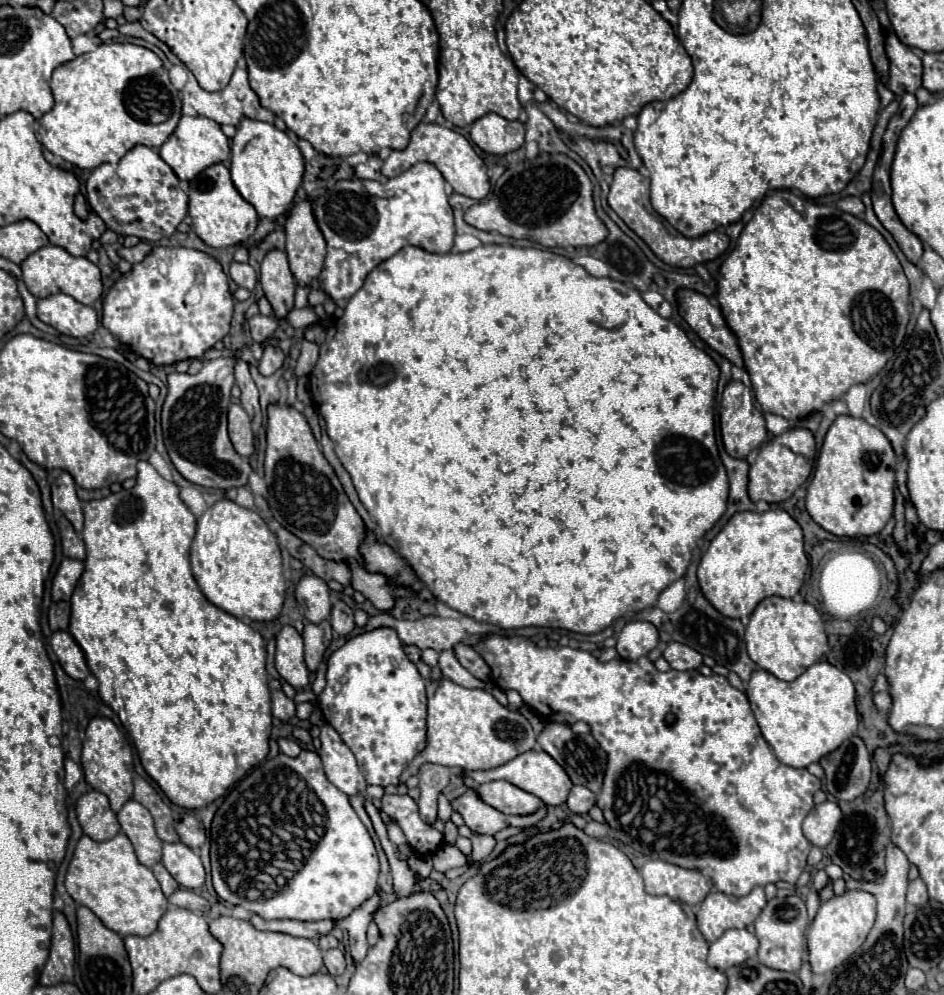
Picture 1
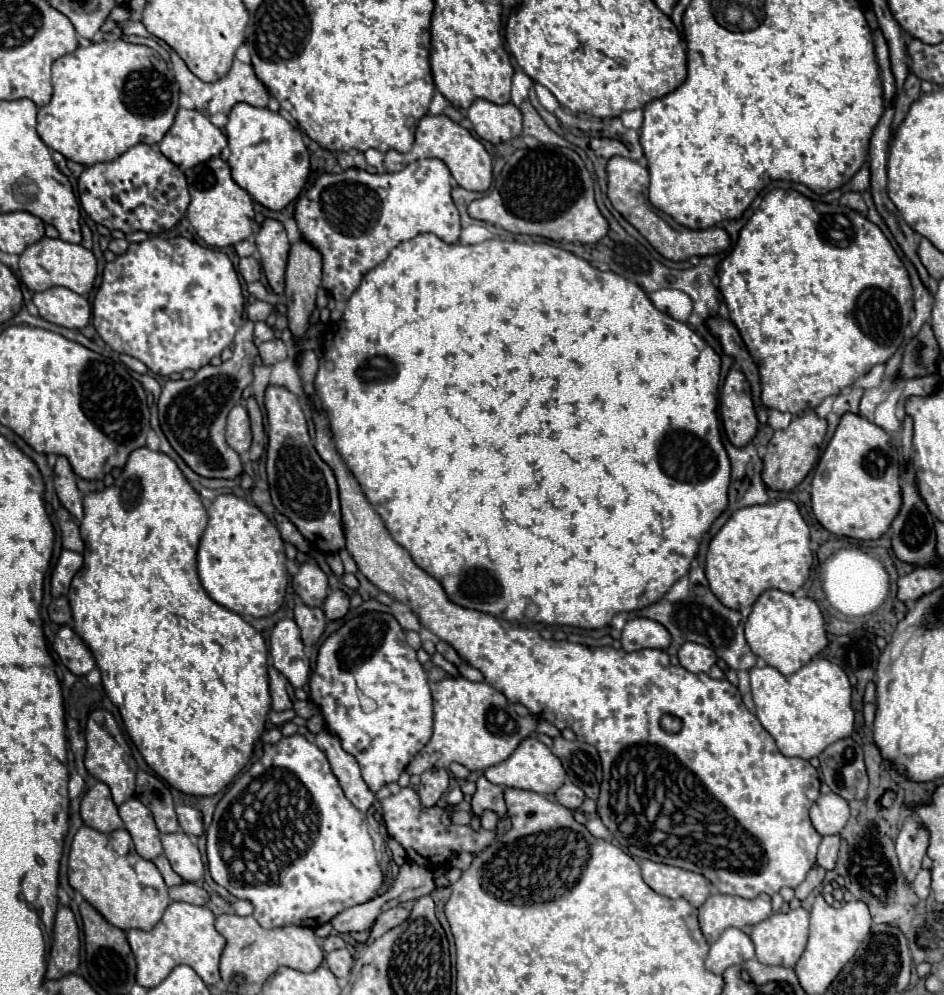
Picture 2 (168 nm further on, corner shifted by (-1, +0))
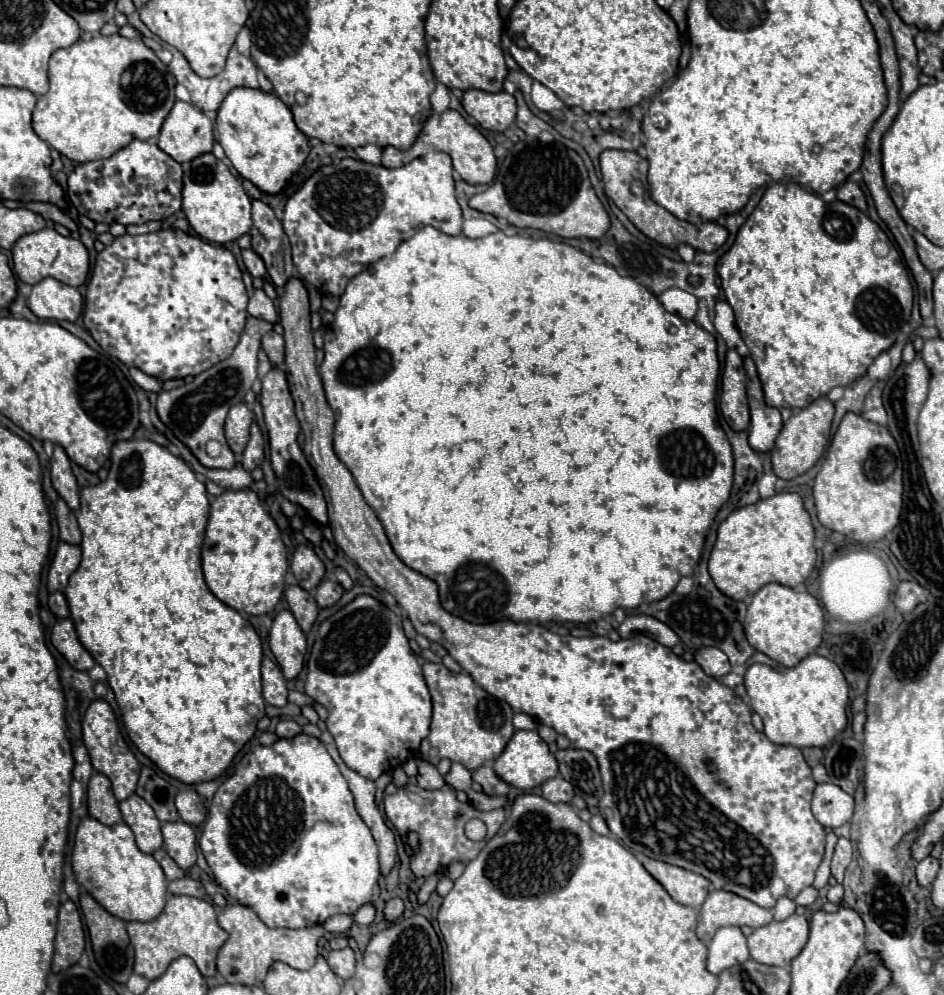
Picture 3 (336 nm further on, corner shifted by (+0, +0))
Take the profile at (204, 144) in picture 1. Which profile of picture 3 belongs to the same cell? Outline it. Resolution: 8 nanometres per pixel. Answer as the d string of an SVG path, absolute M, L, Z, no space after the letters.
M175 102L165 118L157 146L177 162L189 162L213 148L213 122L193 104Z

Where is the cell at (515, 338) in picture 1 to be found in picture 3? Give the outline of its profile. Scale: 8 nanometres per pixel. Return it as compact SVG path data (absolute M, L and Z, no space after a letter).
M473 218L463 222L463 234L459 236L447 236L433 226L423 226L415 232L409 240L401 242L397 252L391 256L381 258L379 262L371 264L367 270L351 278L347 284L339 308L335 310L335 320L329 326L324 336L323 350L325 360L319 368L323 388L327 394L327 402L335 414L335 454L339 460L349 468L353 474L365 502L375 510L379 522L385 528L385 534L391 542L393 552L403 560L411 570L431 578L439 586L441 606L473 624L491 624L499 620L513 620L513 622L593 622L607 614L613 614L617 608L637 608L643 602L655 602L669 596L677 582L683 576L693 576L693 568L697 566L703 544L705 544L705 532L711 526L717 510L727 502L731 484L733 484L733 450L727 440L725 430L719 424L717 416L718 380L721 365L717 356L717 344L715 338L705 332L701 326L697 326L693 320L683 320L677 314L671 314L663 308L663 304L657 300L653 292L649 292L645 286L637 284L629 276L621 276L613 266L605 262L595 262L591 256L583 254L581 250L569 246L560 237L537 229L517 228L515 226L501 230L489 220Z

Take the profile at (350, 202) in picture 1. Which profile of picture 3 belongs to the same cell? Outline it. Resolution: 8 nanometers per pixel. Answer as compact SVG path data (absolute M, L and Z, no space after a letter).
M435 150L399 168L383 168L363 160L343 158L335 164L319 168L313 176L309 176L283 208L283 230L291 242L293 264L299 276L307 284L313 284L321 294L331 294L335 298L343 294L353 276L363 272L379 258L395 252L403 240L411 238L421 226L427 224L449 236L461 234L463 226L461 208L455 200L451 156Z

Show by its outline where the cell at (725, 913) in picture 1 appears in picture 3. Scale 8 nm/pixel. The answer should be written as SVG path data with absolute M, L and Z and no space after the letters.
M727 890L709 892L707 900L699 910L697 936L705 944L711 942L713 934L723 926L751 926L759 928L773 920L773 912L753 904Z

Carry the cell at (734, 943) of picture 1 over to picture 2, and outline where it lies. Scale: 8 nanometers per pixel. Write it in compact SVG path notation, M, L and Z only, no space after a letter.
M728 928L716 942L710 944L706 956L706 968L714 974L722 974L728 966L754 958L754 944L750 936L738 928Z

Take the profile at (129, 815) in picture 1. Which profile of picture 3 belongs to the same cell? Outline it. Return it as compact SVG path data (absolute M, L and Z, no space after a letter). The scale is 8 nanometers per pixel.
M131 794L127 800L119 804L123 820L129 824L129 828L135 834L139 850L153 854L157 848L163 846L163 836L161 836L161 822L157 820L153 808L139 798L137 794Z

